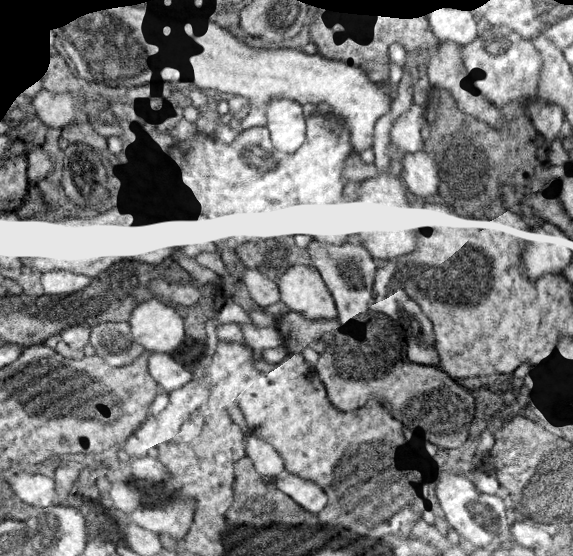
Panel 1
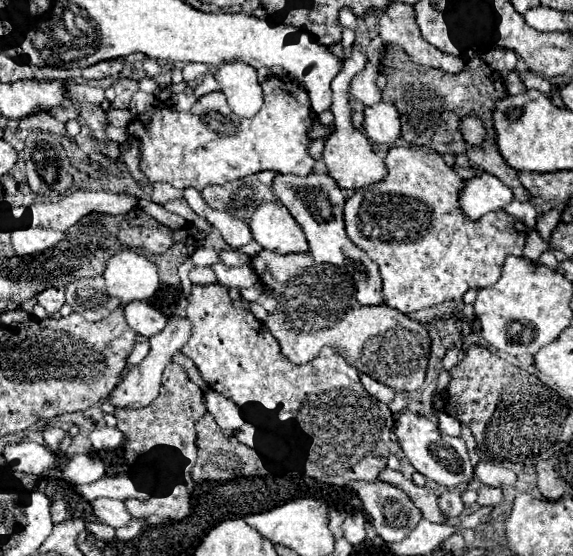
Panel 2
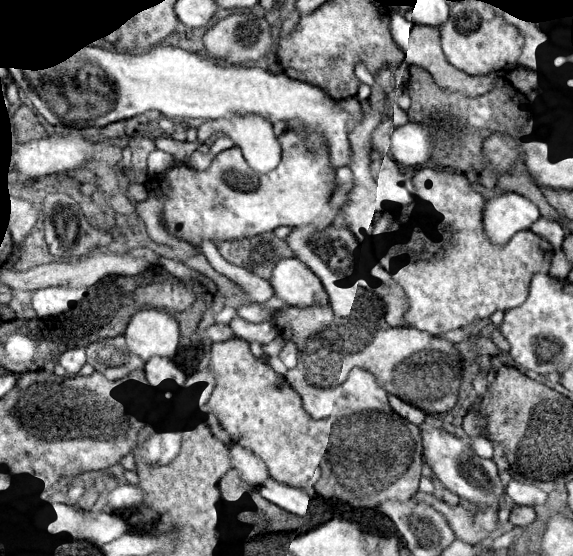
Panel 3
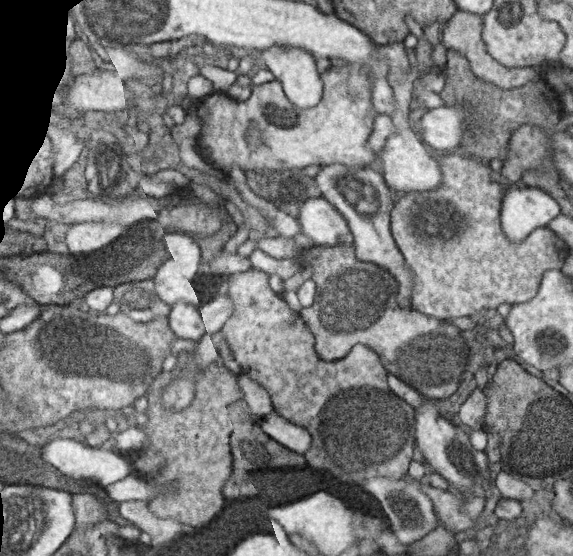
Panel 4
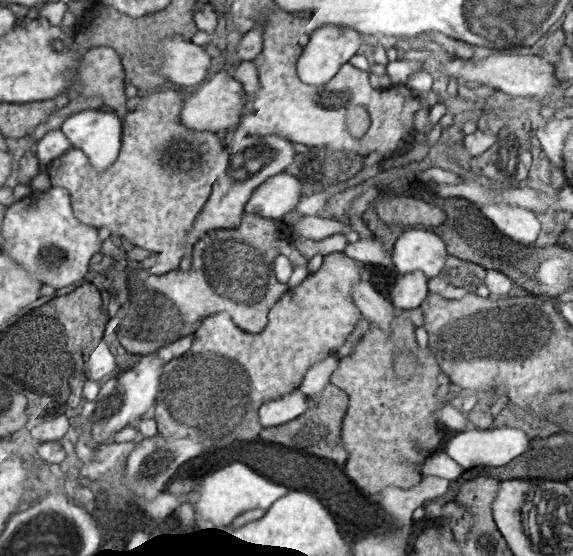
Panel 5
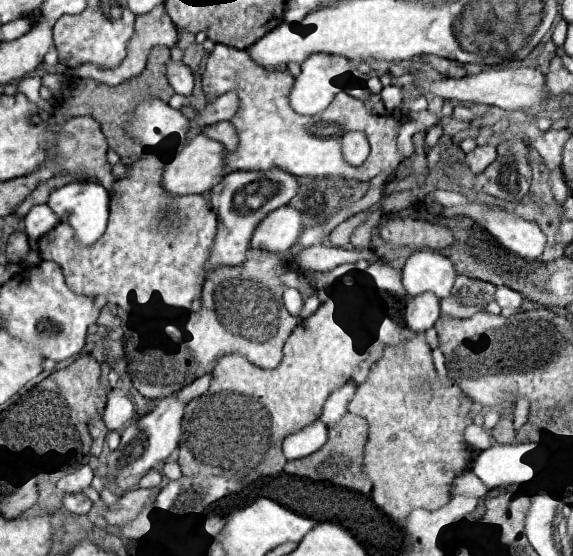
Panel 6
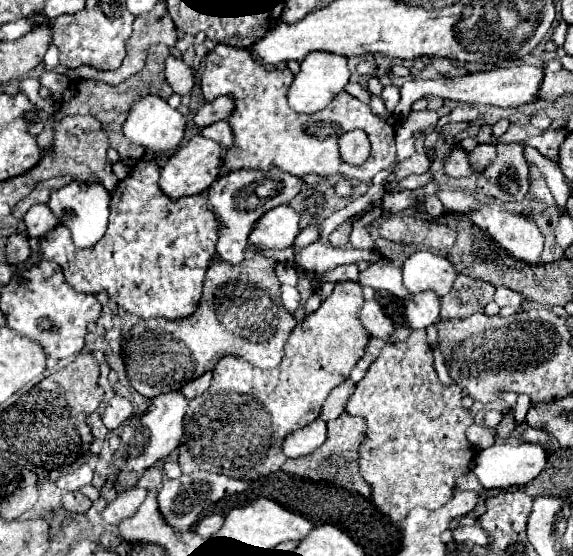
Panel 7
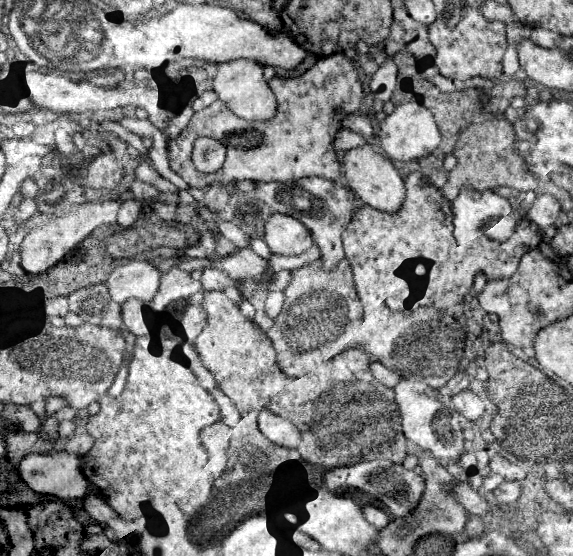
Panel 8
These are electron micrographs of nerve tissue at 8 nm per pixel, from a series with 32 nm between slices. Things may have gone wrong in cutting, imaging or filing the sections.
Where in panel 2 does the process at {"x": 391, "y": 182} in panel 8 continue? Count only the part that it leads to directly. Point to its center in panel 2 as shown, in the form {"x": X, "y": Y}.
{"x": 349, "y": 158}

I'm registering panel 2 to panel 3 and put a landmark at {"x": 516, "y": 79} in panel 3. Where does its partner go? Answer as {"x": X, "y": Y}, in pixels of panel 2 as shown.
{"x": 492, "y": 59}

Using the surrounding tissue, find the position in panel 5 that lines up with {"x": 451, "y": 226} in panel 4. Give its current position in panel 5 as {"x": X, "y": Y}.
{"x": 166, "y": 160}

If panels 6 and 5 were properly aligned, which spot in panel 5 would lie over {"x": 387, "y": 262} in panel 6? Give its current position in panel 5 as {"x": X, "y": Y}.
{"x": 379, "y": 237}

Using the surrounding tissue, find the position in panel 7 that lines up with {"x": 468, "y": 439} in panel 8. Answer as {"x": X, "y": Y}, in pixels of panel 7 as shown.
{"x": 115, "y": 448}

